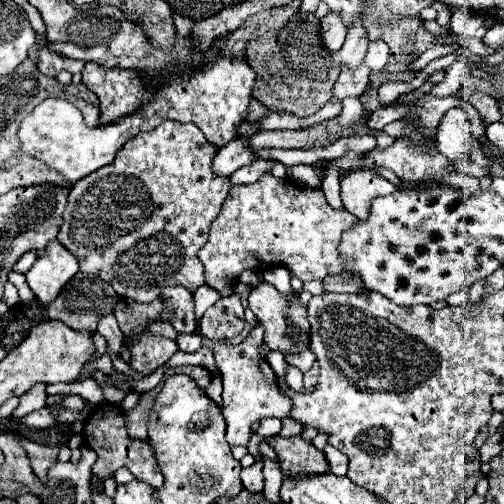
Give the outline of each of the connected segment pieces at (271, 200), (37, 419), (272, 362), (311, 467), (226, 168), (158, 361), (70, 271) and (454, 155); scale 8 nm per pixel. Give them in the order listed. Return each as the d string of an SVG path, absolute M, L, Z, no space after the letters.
M267 172L261 180L245 186L233 186L229 190L229 196L225 198L225 204L211 224L209 242L201 248L199 260L205 266L205 284L217 290L221 296L229 296L229 288L235 286L243 270L259 270L259 266L287 266L287 270L297 276L303 282L343 274L345 264L343 256L339 254L339 242L345 230L349 230L357 222L353 214L347 210L335 210L327 204L321 190L309 190L299 188L291 180L275 178L271 172Z
M41 408L41 410L35 410L35 412L19 418L19 422L25 426L31 426L31 428L49 428L55 424L55 418L47 408Z
M271 351L267 355L267 362L277 377L284 377L286 375L287 362L281 352Z
M271 436L265 440L273 446L279 458L277 464L283 472L283 478L301 478L301 476L329 472L325 454L319 452L311 442L305 442L301 436L291 436L291 438Z
M237 138L229 142L225 148L219 148L213 158L213 172L217 176L231 176L237 168L251 164L255 160L255 152L247 148L247 138Z
M141 336L131 350L131 370L149 376L177 352L175 340L159 336Z
M53 240L47 246L47 254L41 256L27 272L27 284L35 292L37 300L47 306L51 304L61 288L79 272L79 262L71 252Z
M453 108L443 116L435 140L437 150L441 150L441 154L445 154L451 162L469 158L469 150L473 146L473 134L463 108Z

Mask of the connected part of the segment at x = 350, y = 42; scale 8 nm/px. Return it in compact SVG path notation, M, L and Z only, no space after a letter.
M357 20L349 32L347 32L347 40L343 44L343 48L333 54L333 64L337 64L337 68L357 68L361 64L361 60L365 58L365 52L367 52L367 32L363 28L363 24Z

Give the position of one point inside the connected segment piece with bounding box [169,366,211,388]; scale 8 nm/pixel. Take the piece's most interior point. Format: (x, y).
(198, 373)

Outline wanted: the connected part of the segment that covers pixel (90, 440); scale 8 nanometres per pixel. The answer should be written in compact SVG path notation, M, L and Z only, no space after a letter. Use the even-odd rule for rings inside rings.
M115 404L97 406L91 412L91 416L87 418L87 422L83 424L83 432L81 434L85 438L85 444L97 452L97 462L93 464L93 474L95 476L105 480L105 478L113 476L115 470L125 466L125 468L129 468L135 474L137 480L147 482L153 488L161 488L163 476L161 476L161 470L159 470L159 464L157 464L157 458L153 456L153 448L147 442L131 440L127 436L125 418L123 418L123 412L119 410L119 406L115 406Z

